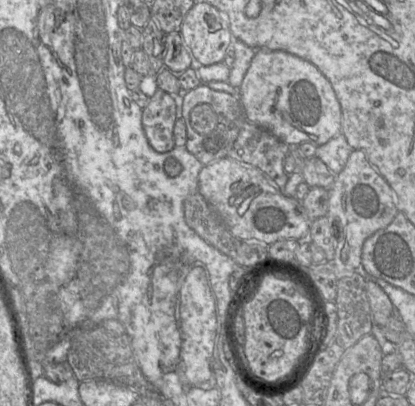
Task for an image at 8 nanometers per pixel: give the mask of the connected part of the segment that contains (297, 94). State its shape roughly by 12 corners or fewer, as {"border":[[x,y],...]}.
{"border":[[257,49],[239,87],[247,121],[287,145],[342,133],[313,63]]}

